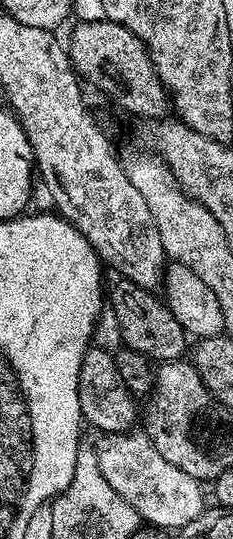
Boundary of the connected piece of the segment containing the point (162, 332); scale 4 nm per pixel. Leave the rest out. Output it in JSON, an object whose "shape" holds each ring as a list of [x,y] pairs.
{"shape":[[[119,279],[116,282],[116,285],[112,289],[110,286],[109,289],[109,309],[115,312],[115,321],[119,324],[116,325],[117,331],[123,336],[123,345],[128,349],[135,349],[137,352],[143,353],[144,357],[155,363],[180,360],[188,352],[189,334],[183,330],[181,323],[177,323],[173,311],[169,311],[169,307],[152,290],[137,287],[137,283],[132,281]]]}

